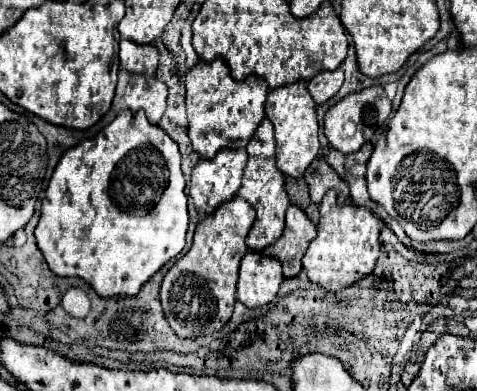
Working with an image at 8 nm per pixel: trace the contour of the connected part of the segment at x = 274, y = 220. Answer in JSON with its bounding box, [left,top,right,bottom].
[239,118,289,252]

